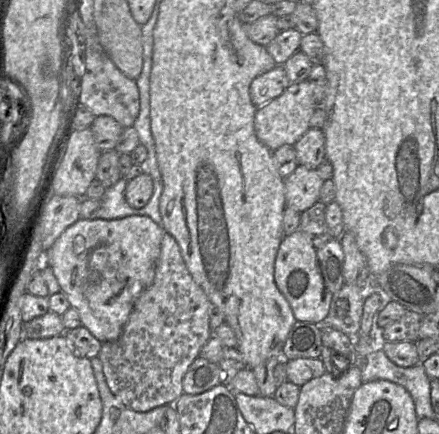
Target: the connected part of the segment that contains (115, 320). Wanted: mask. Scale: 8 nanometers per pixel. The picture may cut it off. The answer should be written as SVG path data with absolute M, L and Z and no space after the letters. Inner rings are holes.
M131 215L111 220L78 219L44 252L44 263L52 268L71 307L78 311L82 325L101 343L119 338L135 301L153 283L164 232L163 227L149 216Z

